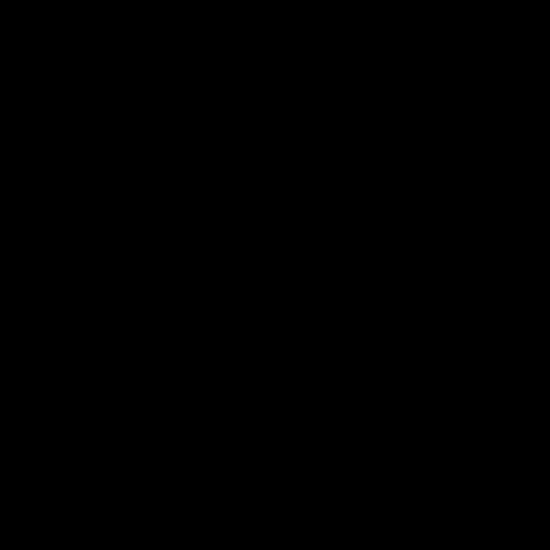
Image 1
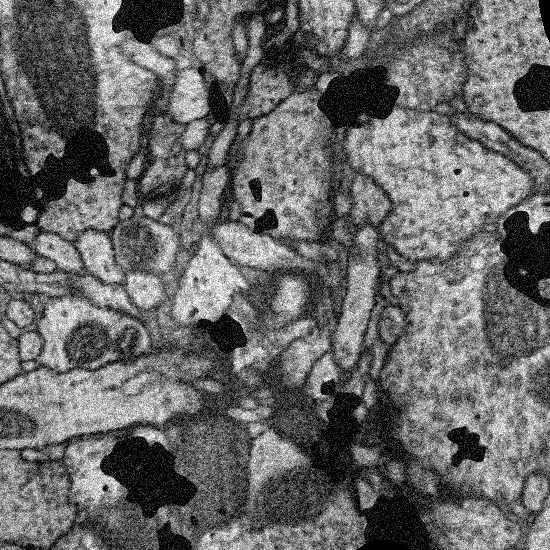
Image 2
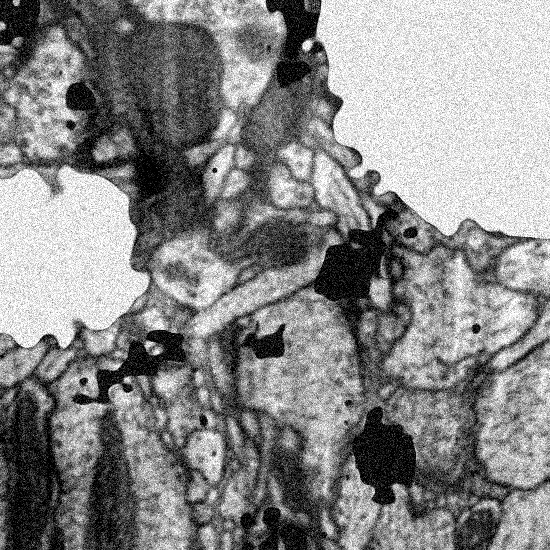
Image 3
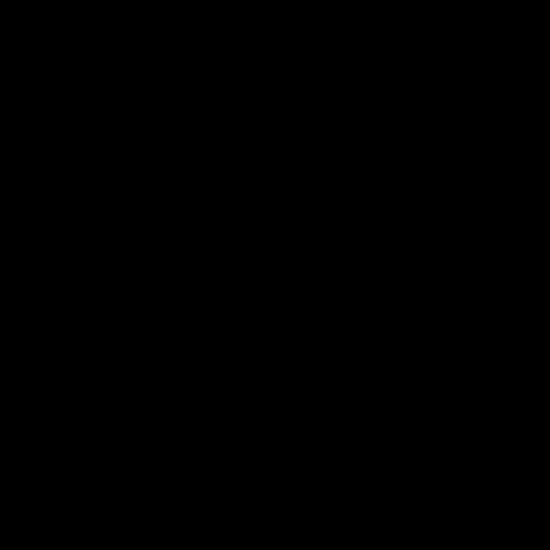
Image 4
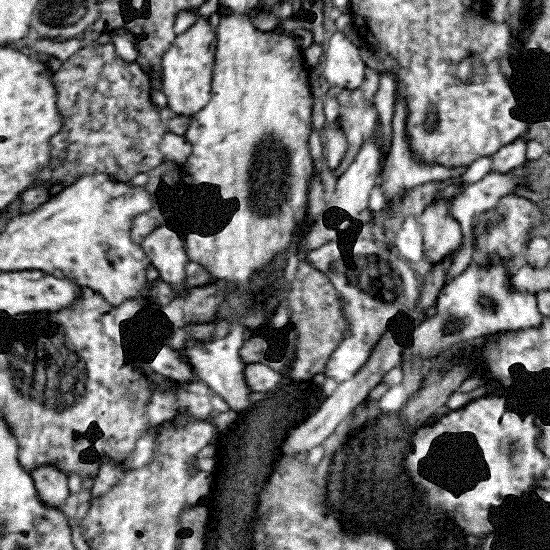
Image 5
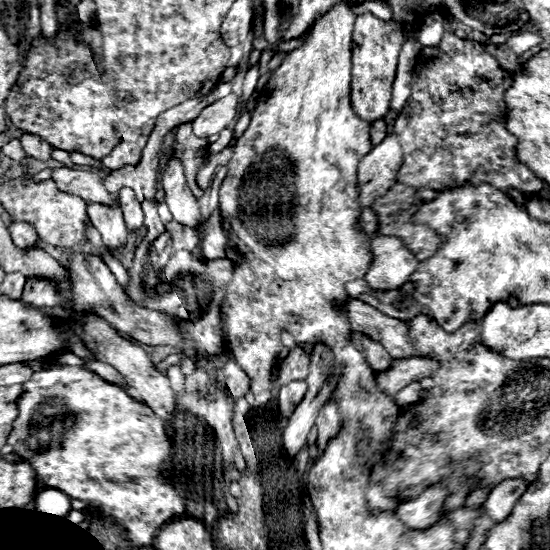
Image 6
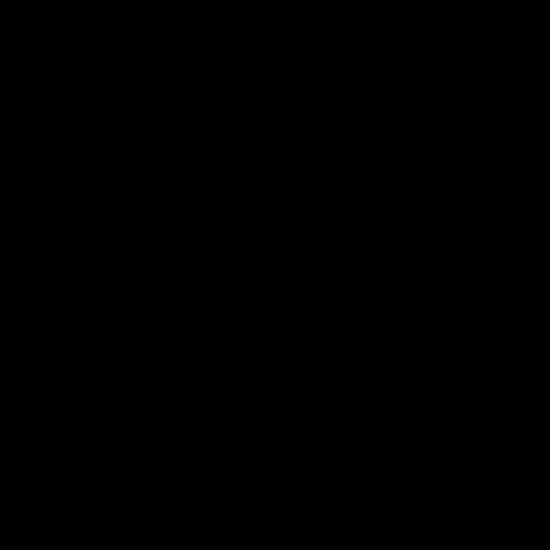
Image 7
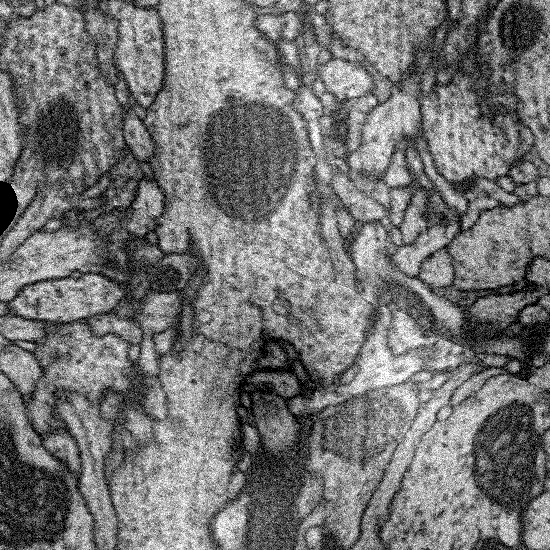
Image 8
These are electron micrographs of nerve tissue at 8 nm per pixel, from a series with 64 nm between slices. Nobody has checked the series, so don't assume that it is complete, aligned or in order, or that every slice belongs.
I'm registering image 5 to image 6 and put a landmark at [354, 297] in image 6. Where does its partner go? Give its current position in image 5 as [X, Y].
[195, 285]

